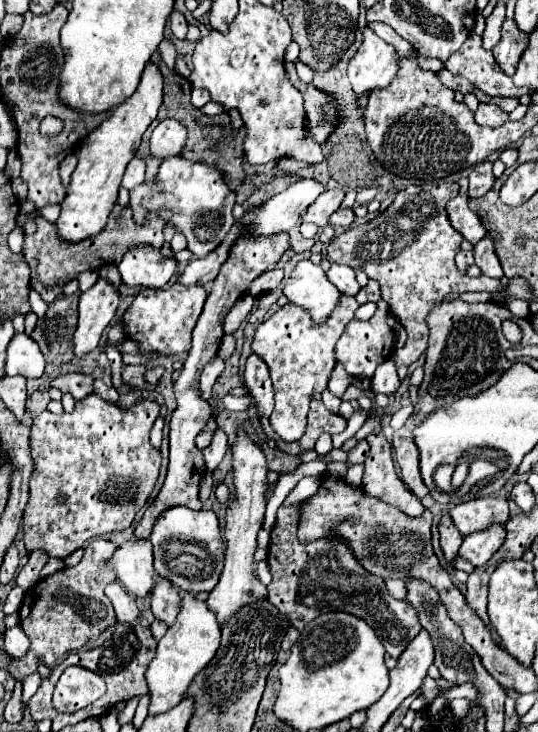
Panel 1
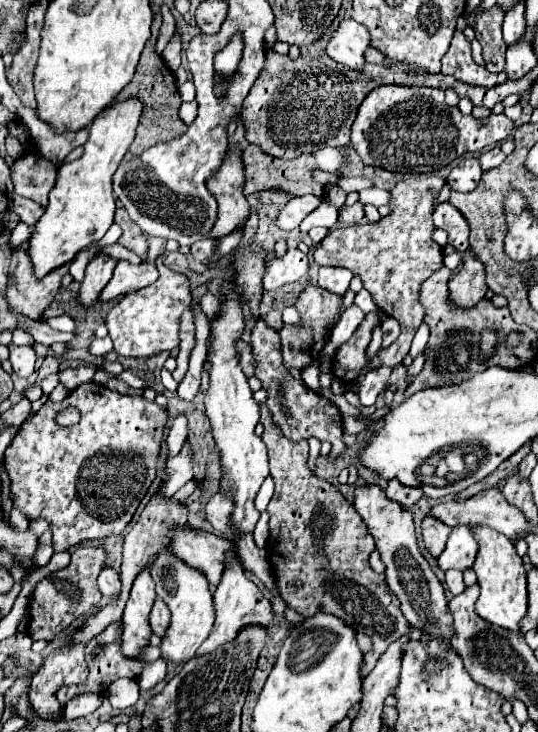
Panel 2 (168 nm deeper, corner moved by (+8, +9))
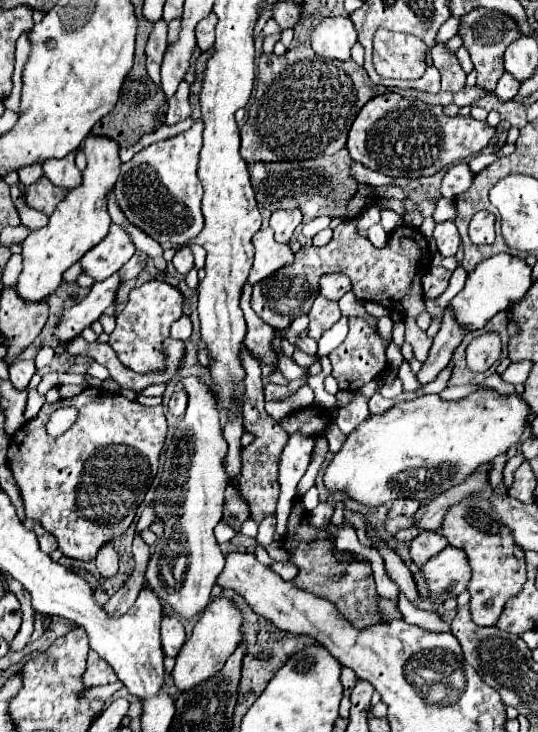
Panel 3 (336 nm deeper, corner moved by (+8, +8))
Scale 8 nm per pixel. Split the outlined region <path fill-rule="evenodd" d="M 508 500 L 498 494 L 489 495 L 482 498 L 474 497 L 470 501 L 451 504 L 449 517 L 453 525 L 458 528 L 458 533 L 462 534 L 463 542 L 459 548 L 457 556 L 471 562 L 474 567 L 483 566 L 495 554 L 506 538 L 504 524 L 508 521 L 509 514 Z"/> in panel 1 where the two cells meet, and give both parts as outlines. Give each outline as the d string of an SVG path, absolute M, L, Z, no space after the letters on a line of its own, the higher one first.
M498 494L451 504L449 517L462 537L484 532L492 525L504 525L509 517L508 500Z
M492 525L484 532L463 537L457 556L471 562L474 567L483 566L499 550L505 538L504 525Z

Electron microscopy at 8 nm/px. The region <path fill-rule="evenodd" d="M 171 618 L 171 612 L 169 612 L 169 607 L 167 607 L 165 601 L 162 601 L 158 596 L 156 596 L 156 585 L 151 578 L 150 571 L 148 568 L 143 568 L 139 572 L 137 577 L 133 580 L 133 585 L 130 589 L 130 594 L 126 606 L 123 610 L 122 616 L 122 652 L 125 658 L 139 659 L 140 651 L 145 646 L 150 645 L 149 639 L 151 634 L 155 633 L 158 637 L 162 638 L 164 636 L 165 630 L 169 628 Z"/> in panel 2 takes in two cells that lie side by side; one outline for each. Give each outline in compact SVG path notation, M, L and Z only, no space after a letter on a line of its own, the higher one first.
M148 568L133 580L122 616L122 652L125 658L139 659L140 651L150 645L152 629L149 615L156 599L156 585Z
M156 596L153 608L151 608L149 615L152 633L155 633L158 637L162 638L165 630L169 628L170 618L171 612L169 612L169 607L167 607L165 601L162 601L162 599Z

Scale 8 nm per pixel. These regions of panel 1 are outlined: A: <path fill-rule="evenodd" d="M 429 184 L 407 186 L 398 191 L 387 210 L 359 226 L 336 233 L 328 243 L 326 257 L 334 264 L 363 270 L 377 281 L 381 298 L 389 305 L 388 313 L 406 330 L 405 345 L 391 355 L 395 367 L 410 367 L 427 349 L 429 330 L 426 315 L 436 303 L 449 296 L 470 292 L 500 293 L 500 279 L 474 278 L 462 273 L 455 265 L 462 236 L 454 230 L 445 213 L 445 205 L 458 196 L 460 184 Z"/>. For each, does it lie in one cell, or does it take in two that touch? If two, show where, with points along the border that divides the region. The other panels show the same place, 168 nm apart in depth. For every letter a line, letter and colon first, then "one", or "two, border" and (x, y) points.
A: one

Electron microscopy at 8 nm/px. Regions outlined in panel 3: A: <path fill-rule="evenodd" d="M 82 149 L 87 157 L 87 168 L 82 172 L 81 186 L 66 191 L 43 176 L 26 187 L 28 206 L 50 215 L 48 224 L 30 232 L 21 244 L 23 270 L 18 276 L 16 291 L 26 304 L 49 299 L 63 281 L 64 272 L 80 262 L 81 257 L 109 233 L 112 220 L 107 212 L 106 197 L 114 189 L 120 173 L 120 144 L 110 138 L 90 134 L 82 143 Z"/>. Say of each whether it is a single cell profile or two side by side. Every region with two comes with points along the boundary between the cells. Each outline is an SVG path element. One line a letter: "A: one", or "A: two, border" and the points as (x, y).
A: two, border (67, 191), (56, 205), (56, 208), (49, 214)

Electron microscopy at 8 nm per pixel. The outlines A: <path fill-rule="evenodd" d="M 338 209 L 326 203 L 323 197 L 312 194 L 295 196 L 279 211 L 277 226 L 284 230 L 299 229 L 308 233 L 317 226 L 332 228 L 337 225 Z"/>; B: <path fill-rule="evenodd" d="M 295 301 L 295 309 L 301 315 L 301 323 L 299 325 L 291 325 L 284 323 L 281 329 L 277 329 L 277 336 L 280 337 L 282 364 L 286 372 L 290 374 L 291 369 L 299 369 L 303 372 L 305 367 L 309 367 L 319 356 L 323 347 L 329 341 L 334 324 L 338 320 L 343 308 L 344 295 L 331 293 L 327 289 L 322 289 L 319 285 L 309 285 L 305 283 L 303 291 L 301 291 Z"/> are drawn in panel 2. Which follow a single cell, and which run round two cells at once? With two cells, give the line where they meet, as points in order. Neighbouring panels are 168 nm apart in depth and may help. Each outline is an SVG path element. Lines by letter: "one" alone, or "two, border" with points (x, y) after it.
A: two, border (323, 199), (310, 213), (298, 227)
B: one

